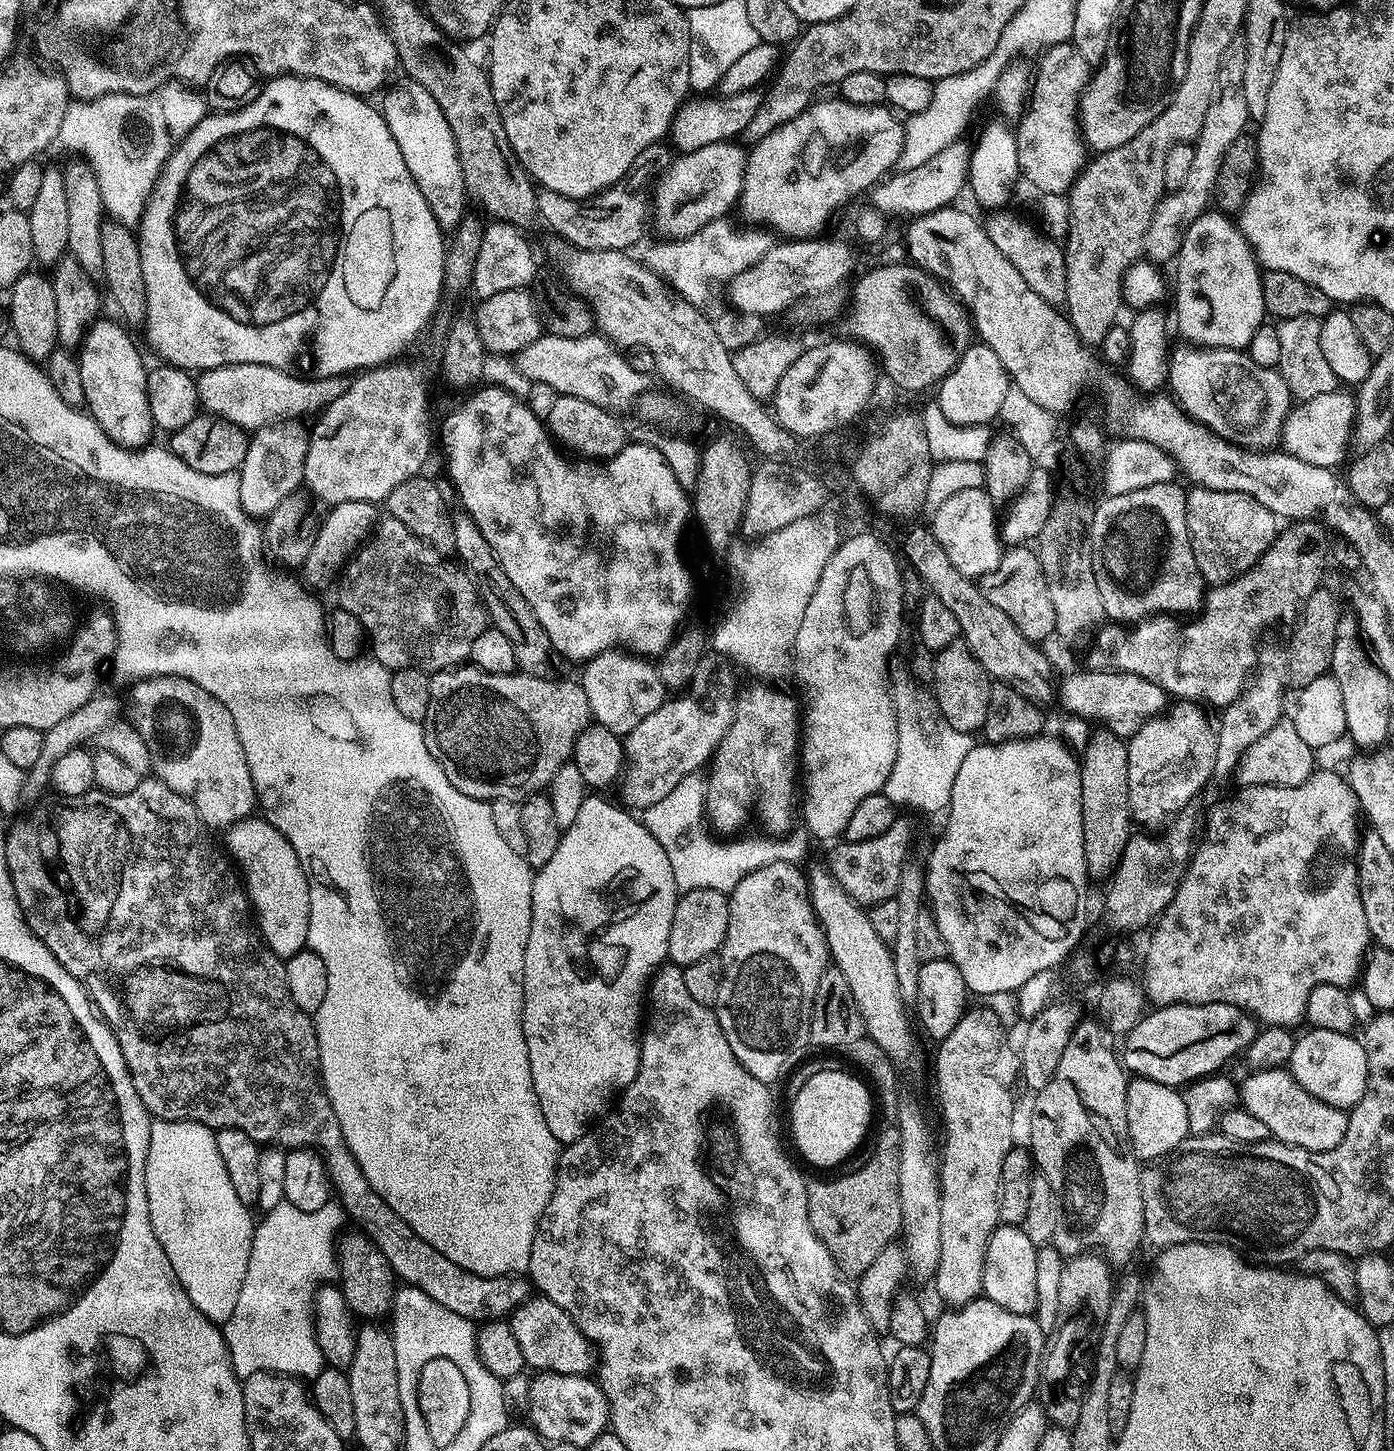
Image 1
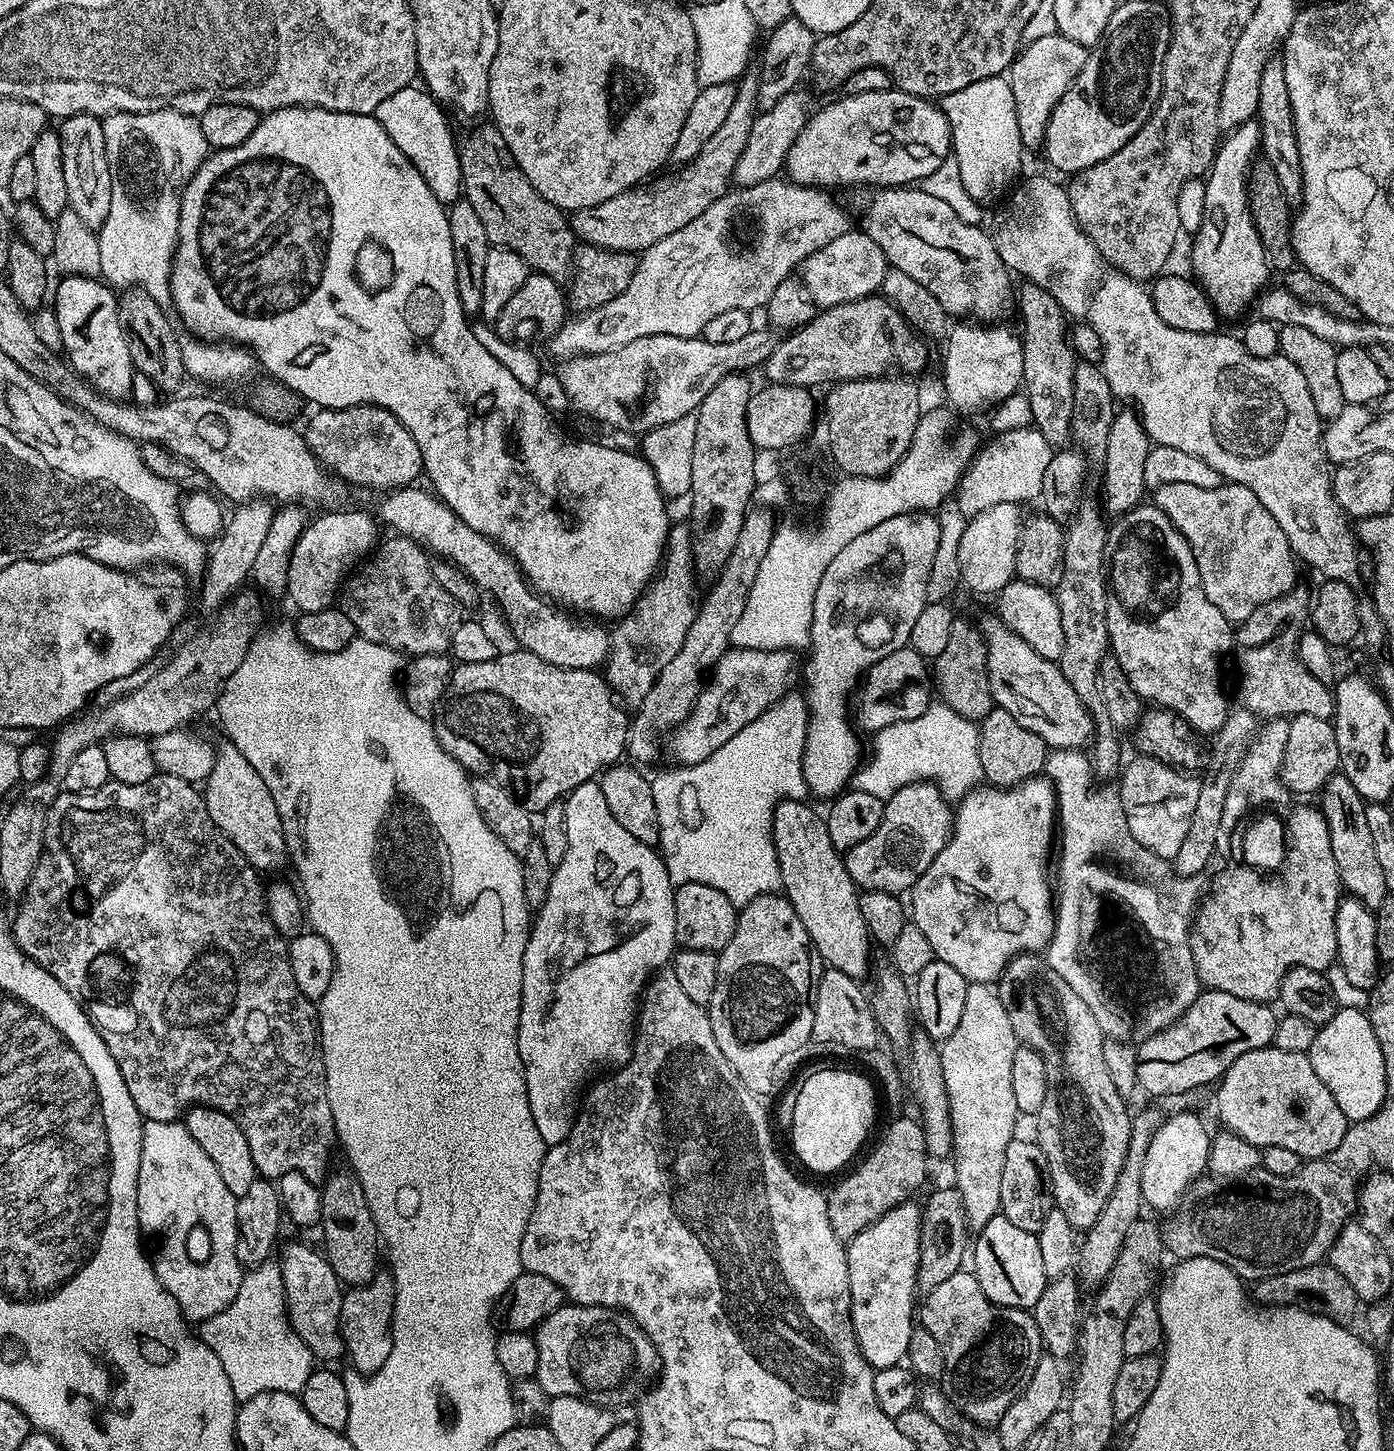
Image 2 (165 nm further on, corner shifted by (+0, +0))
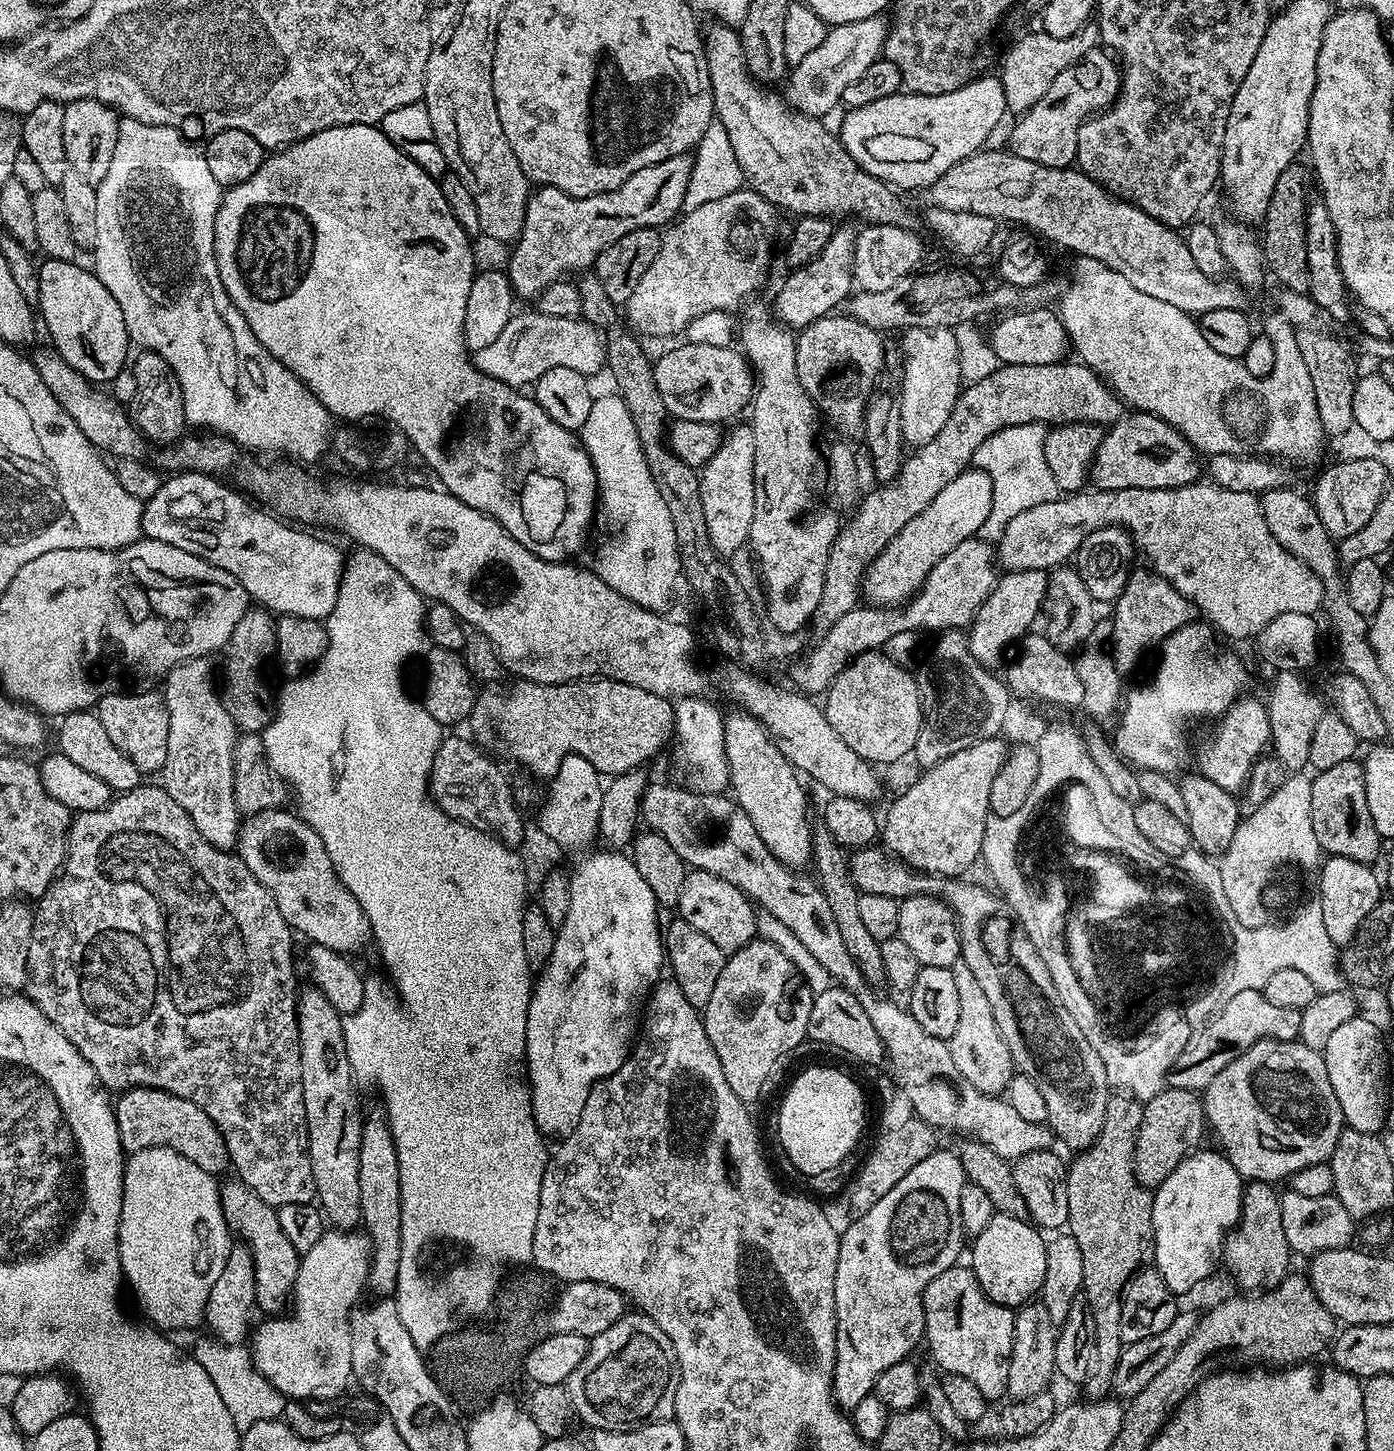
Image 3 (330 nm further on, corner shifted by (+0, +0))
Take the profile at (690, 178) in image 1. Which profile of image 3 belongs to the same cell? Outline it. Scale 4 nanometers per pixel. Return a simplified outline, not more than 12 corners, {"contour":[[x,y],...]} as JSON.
{"contour":[[883,15],[831,25],[782,88],[804,116],[827,117],[881,59]]}

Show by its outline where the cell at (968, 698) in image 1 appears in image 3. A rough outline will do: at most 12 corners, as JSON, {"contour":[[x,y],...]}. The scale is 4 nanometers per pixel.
{"contour":[[1045,570],[1005,571],[966,628],[984,668],[1029,635]]}

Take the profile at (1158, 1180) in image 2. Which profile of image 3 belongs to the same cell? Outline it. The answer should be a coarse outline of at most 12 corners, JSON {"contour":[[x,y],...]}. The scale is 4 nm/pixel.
{"contour":[[1194,1151],[1155,1189],[1154,1267],[1177,1294],[1218,1268],[1245,1181]]}

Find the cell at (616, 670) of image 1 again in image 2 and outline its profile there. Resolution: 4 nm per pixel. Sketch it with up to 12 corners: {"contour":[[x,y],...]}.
{"contour":[[687,527],[610,636],[606,679],[638,706],[696,617]]}

